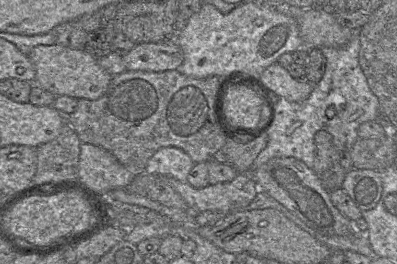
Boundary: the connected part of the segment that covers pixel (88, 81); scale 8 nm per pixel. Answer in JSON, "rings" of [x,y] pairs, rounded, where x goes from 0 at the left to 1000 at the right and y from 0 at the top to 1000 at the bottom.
{"rings":[[[149,167],[96,170],[71,208],[88,261],[83,322],[144,364],[242,379],[270,341],[280,288],[249,242],[249,227],[214,186],[179,186]]]}

